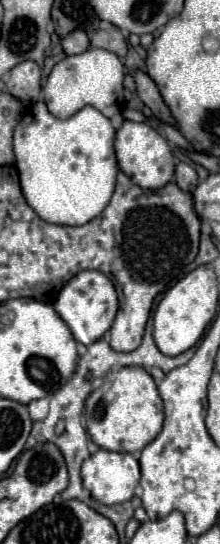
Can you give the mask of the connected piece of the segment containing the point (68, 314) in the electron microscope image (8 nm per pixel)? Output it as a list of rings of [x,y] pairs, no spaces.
[[[84,269],[78,275],[74,275],[58,293],[56,301],[54,301],[54,309],[56,313],[64,319],[64,323],[70,327],[74,339],[78,343],[90,345],[94,341],[98,341],[112,325],[116,311],[118,311],[118,297],[116,297],[116,289],[112,285],[112,281],[102,273],[102,271],[94,271],[94,269]]]

